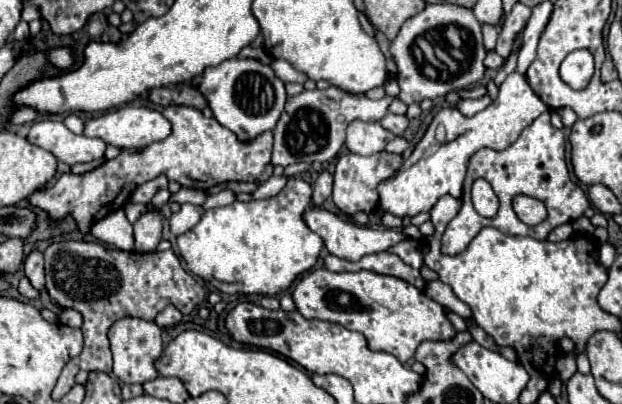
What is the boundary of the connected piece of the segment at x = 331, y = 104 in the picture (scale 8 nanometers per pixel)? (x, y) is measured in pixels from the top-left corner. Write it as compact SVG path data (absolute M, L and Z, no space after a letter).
M328 87L324 91L302 91L300 95L288 97L286 109L274 127L274 165L292 165L300 161L330 161L338 155L340 147L344 145L346 127L354 119L362 121L380 121L386 115L388 105L394 97L386 95L378 101L368 99L366 95L354 97L338 87Z

